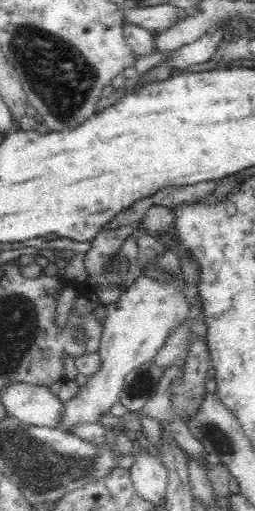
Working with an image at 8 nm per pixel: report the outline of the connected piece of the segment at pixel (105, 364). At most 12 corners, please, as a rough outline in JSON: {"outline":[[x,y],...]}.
{"outline":[[142,275],[103,305],[99,369],[57,430],[99,424],[124,377],[187,320],[182,283]]}

